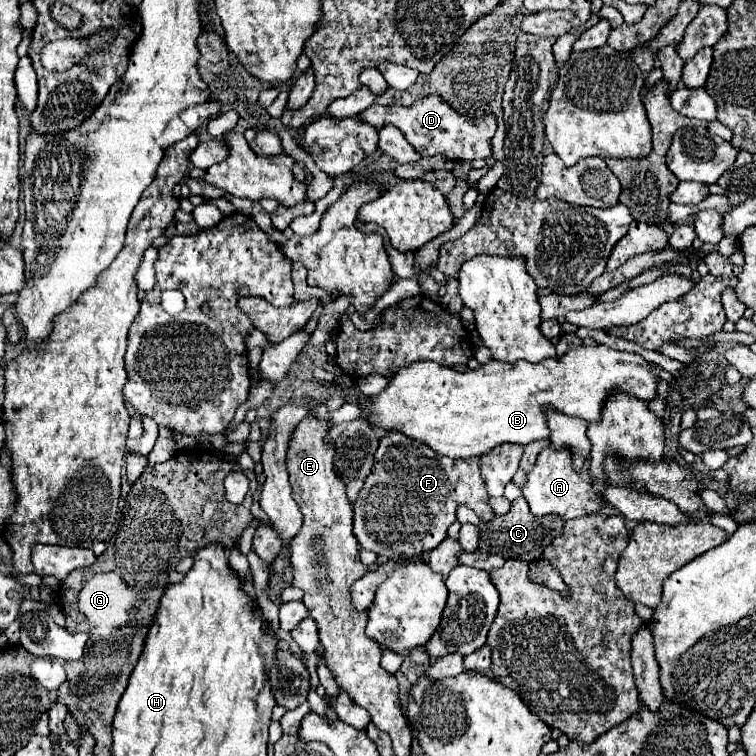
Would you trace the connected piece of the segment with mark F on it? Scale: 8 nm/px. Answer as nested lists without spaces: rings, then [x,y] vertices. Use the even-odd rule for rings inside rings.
[[[385,433],[375,451],[373,469],[353,505],[353,533],[361,549],[385,559],[397,559],[399,555],[413,557],[421,551],[431,551],[447,537],[459,503],[477,511],[481,521],[491,521],[495,513],[489,505],[489,493],[485,493],[479,459],[481,457],[469,457],[457,461],[441,457],[433,453],[429,445],[421,445],[421,441],[413,441],[403,433]]]

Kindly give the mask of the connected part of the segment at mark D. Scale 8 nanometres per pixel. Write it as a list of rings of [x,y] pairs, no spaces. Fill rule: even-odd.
[[[439,95],[425,97],[417,101],[413,107],[389,107],[389,105],[371,105],[363,113],[359,113],[361,121],[367,121],[373,127],[395,125],[403,131],[407,141],[421,153],[423,157],[443,155],[451,161],[473,161],[473,159],[487,159],[491,155],[491,137],[497,129],[497,121],[493,115],[483,117],[465,117],[453,111]]]

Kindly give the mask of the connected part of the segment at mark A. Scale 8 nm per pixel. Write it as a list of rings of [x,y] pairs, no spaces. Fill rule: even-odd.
[[[549,445],[539,453],[537,461],[539,463],[527,475],[527,483],[523,487],[523,495],[527,497],[527,503],[529,503],[533,515],[557,513],[563,519],[571,519],[571,517],[581,517],[585,513],[595,513],[597,509],[601,509],[605,505],[605,503],[601,503],[603,499],[591,491],[589,473],[587,473],[589,461],[585,461],[585,465],[577,471],[573,467],[571,449],[567,449],[567,447],[555,449],[553,445]],[[557,461],[559,461],[559,465],[557,465]]]

